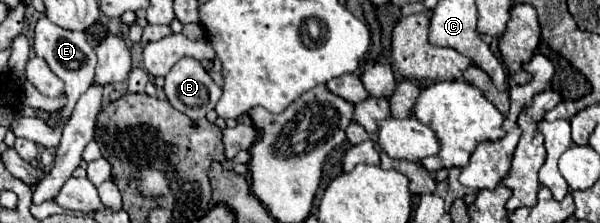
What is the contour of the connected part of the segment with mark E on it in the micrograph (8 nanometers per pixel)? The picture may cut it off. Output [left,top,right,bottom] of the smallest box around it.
[34,17,96,127]

